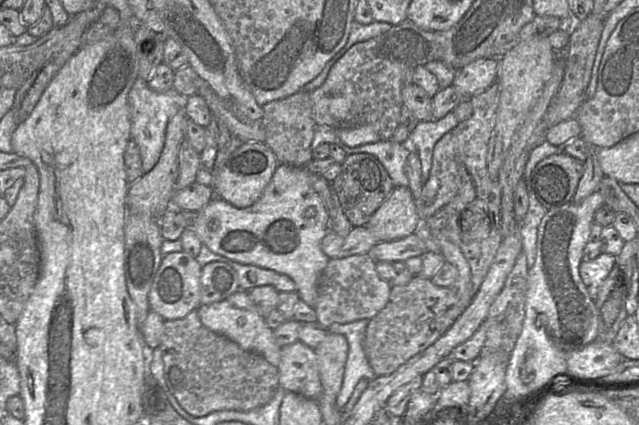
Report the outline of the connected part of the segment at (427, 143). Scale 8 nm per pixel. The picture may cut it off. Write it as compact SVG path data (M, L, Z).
M453 110L444 117L428 121L418 121L416 127L410 133L408 145L410 150L416 150L421 163L423 182L427 181L432 167L432 156L435 144L448 131L458 125L459 121Z

